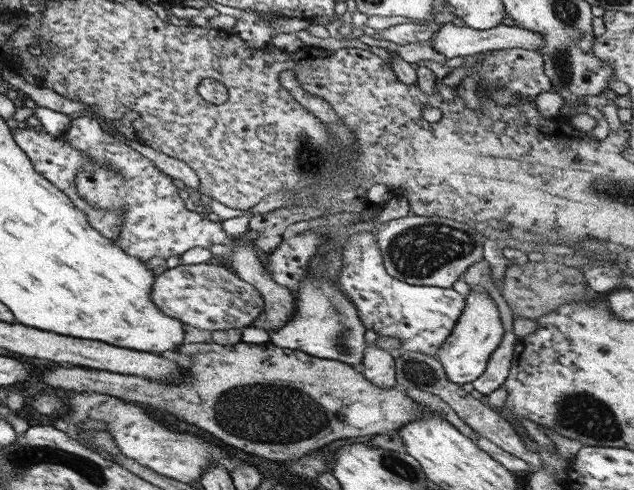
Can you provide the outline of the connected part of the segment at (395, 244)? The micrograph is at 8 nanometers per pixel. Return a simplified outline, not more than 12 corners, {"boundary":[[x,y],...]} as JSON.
{"boundary":[[408,214],[376,231],[386,273],[452,285],[483,259],[479,227]]}

